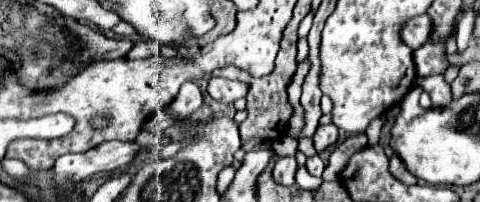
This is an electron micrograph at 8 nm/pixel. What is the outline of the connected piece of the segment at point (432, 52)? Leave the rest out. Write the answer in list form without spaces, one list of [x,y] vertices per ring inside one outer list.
[[[422,45],[418,51],[414,51],[414,63],[418,77],[444,73],[448,69],[448,63],[444,61],[444,47],[440,45]]]

